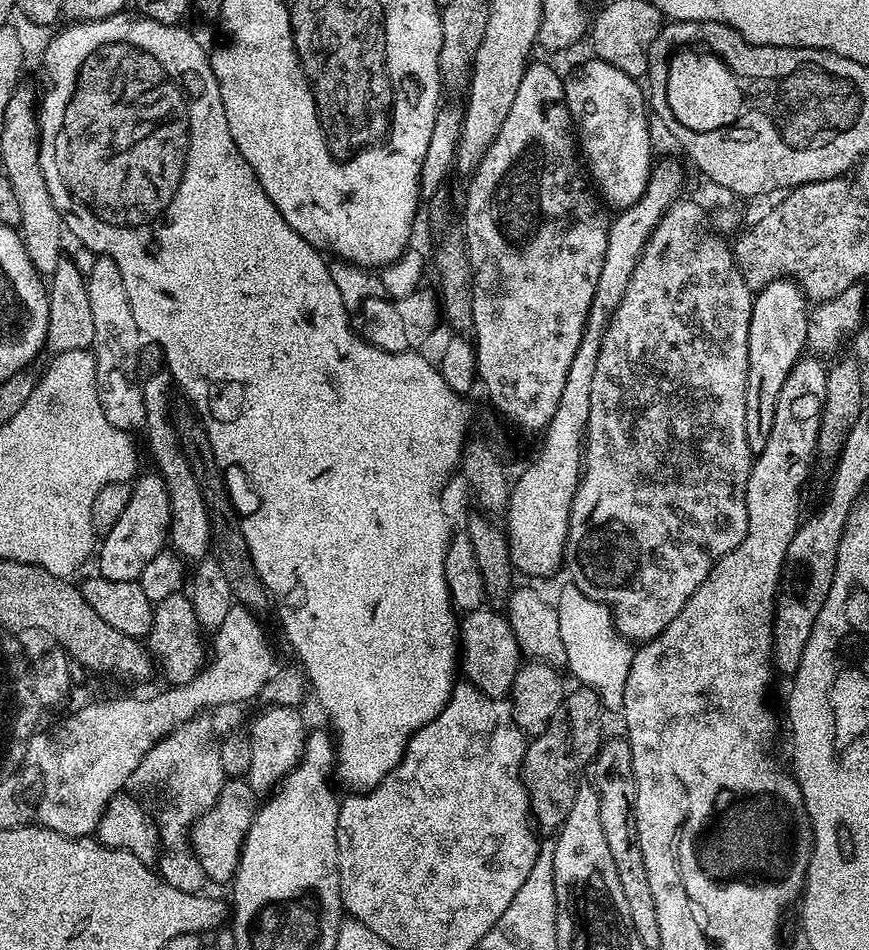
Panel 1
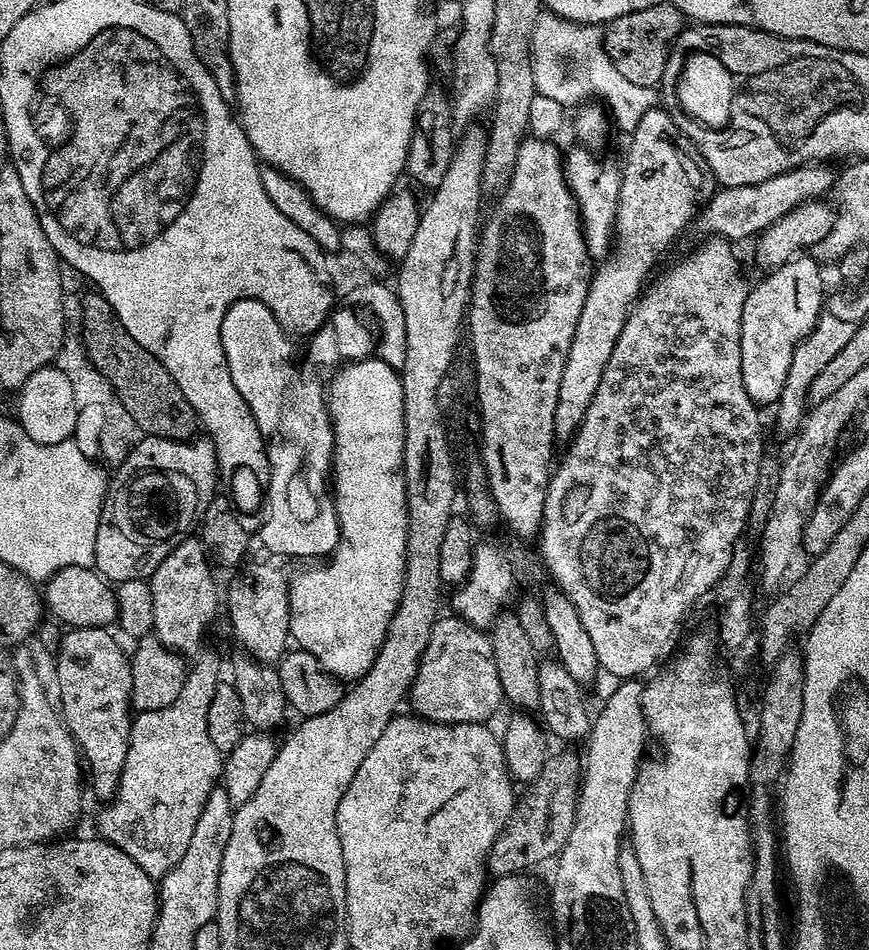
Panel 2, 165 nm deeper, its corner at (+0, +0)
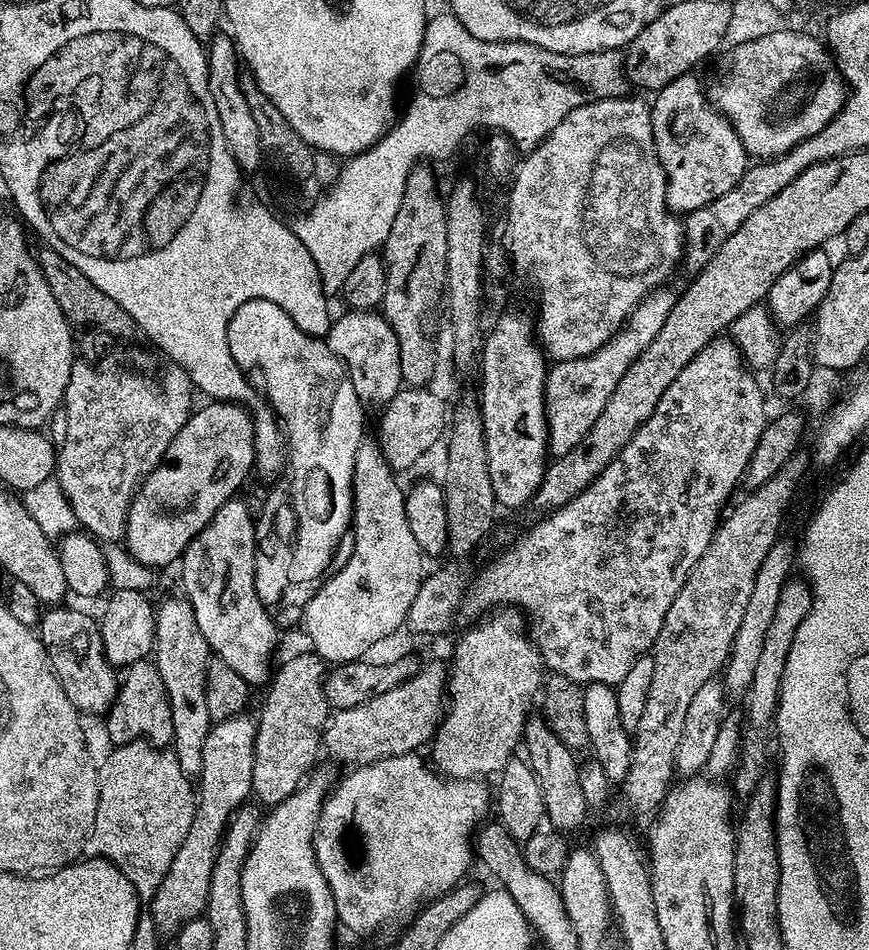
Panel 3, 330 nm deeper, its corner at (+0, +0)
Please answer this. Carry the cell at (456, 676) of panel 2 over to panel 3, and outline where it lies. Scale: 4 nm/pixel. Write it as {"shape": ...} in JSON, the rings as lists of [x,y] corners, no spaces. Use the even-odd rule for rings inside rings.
{"shape":[[[440,660],[425,663],[408,681],[352,709],[333,711],[324,727],[322,748],[340,764],[373,764],[382,758],[416,752],[436,735],[446,711],[448,668]]]}

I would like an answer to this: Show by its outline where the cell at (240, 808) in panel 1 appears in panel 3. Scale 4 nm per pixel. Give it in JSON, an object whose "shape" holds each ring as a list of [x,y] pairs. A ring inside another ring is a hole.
{"shape":[[[305,650],[290,657],[281,668],[279,665],[271,677],[268,697],[256,720],[254,742],[252,796],[260,799],[261,805],[275,806],[290,798],[316,766],[316,755],[321,755],[324,727],[330,715],[324,693],[325,675],[326,662],[315,652]]]}

